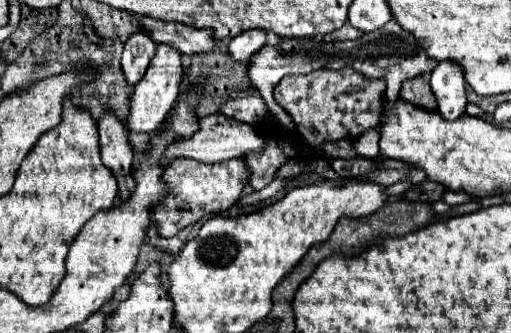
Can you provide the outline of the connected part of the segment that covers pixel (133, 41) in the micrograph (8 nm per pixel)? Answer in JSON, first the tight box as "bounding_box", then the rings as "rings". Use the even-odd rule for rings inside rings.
{"bounding_box":[121,30,155,86],"rings":[[[137,30],[127,40],[123,58],[121,58],[121,66],[123,66],[125,80],[131,86],[135,86],[135,82],[139,82],[143,78],[153,54],[155,54],[155,42],[151,42],[151,38],[143,30]]]}

